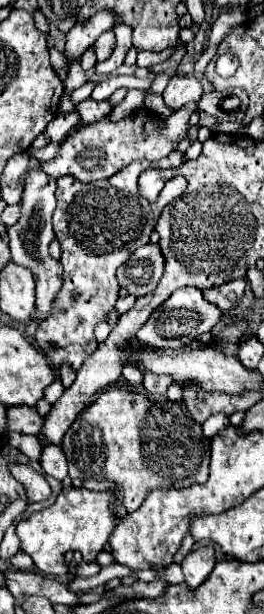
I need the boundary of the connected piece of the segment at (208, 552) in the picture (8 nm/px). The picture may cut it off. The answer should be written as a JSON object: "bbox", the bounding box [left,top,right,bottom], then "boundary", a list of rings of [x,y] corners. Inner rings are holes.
{"bbox":[183,545,215,589],"boundary":[[[203,545],[199,549],[193,549],[183,561],[183,575],[185,575],[185,583],[189,589],[197,589],[213,571],[215,567],[215,549],[213,545]]]}

